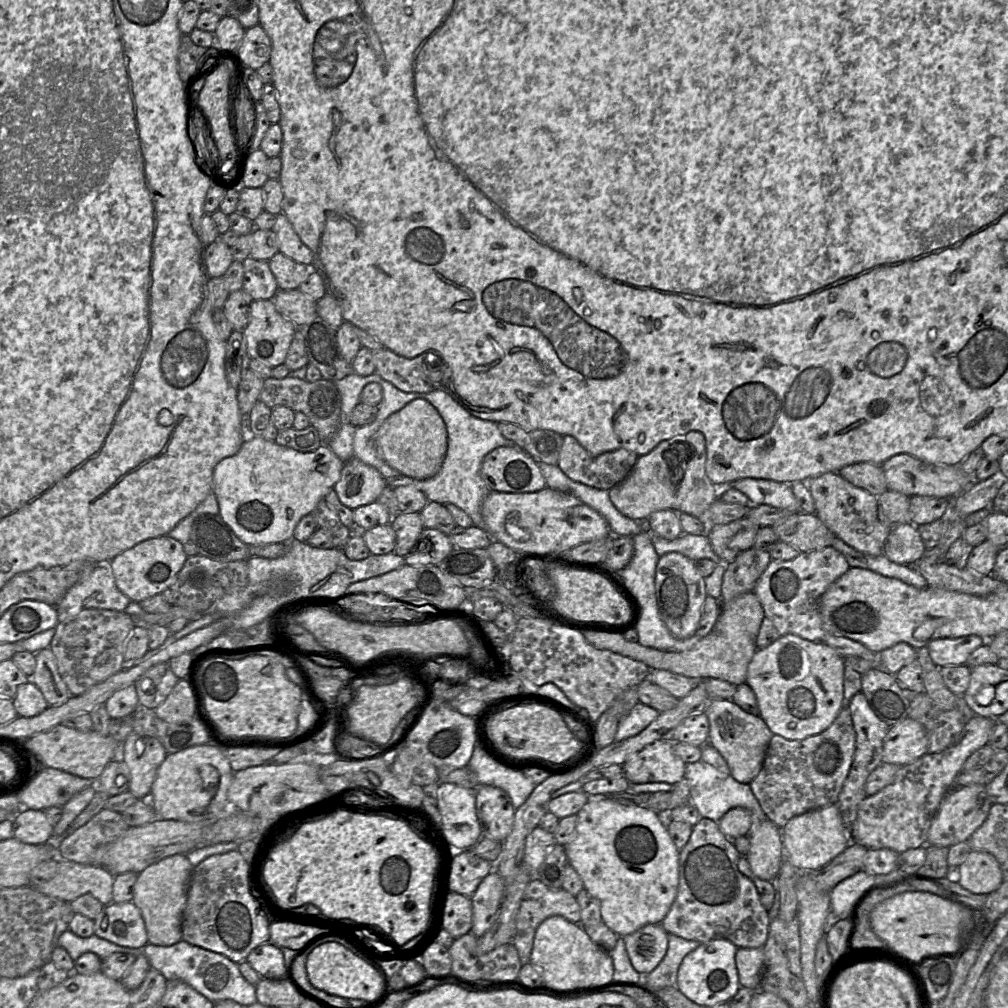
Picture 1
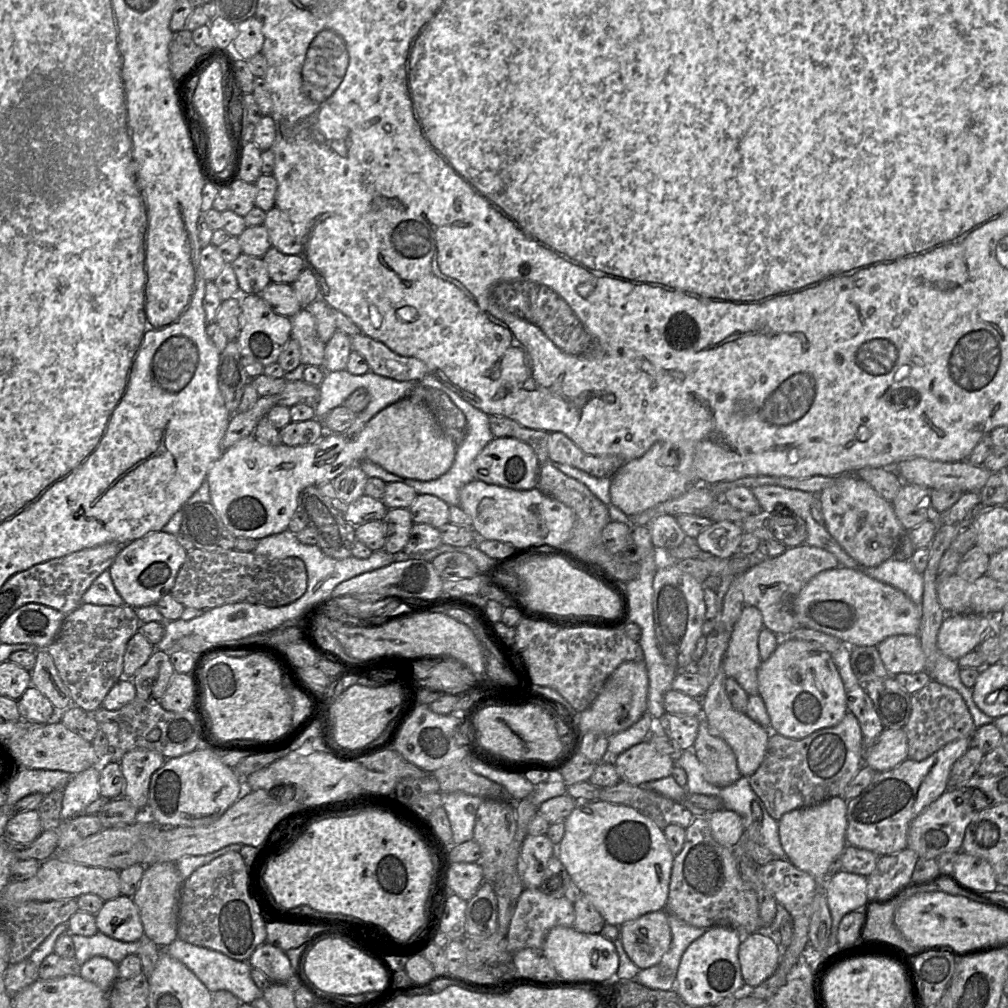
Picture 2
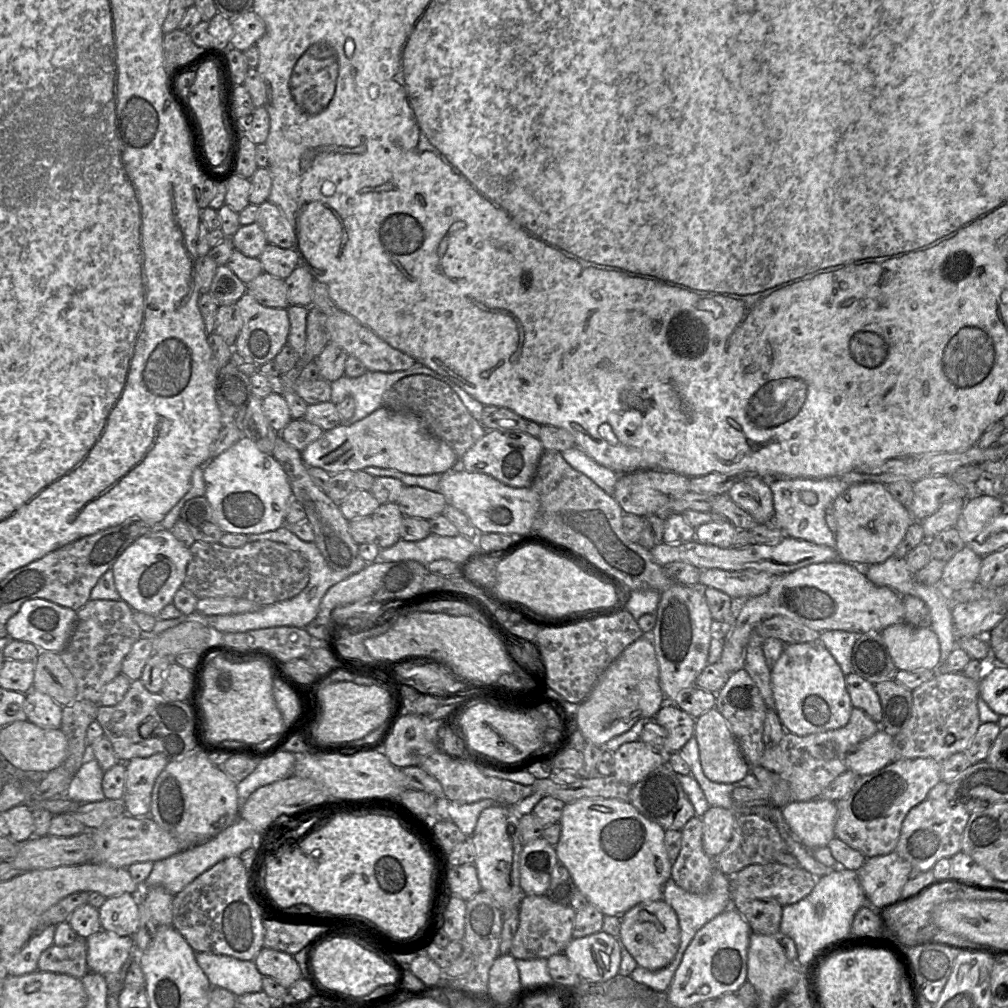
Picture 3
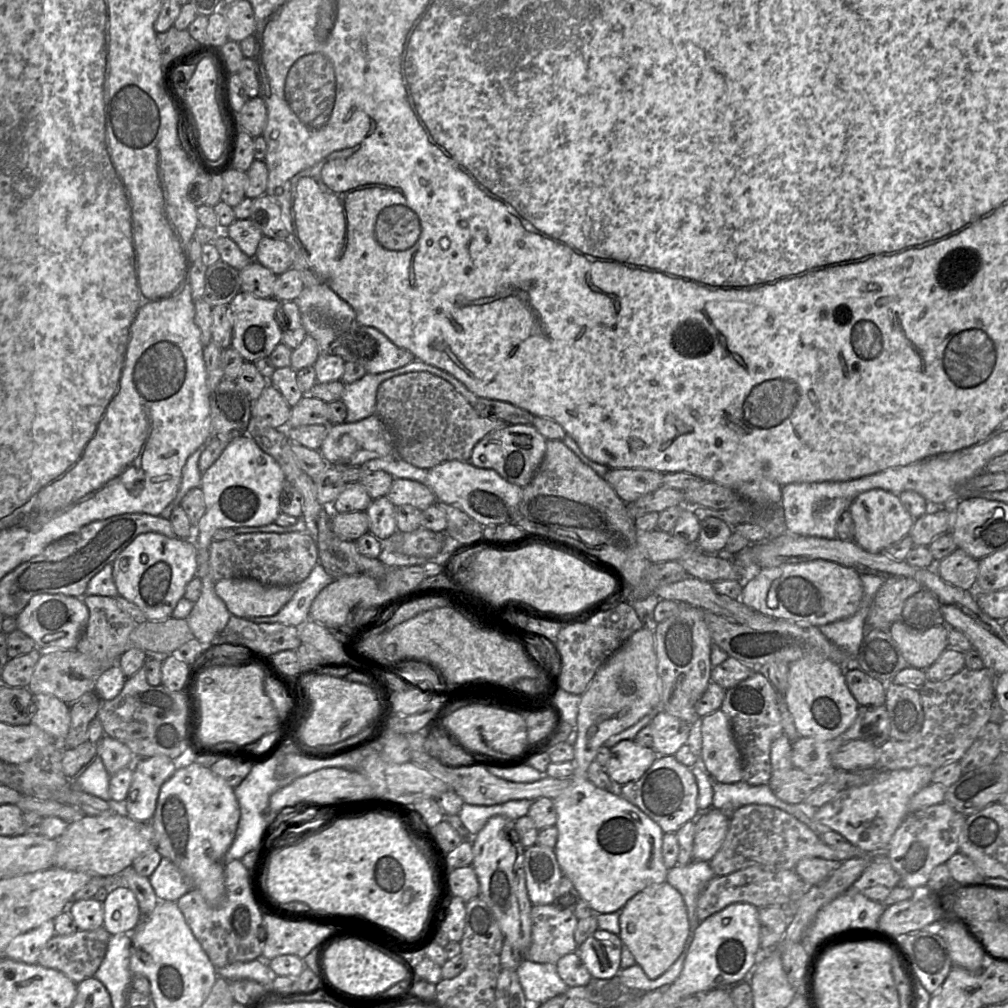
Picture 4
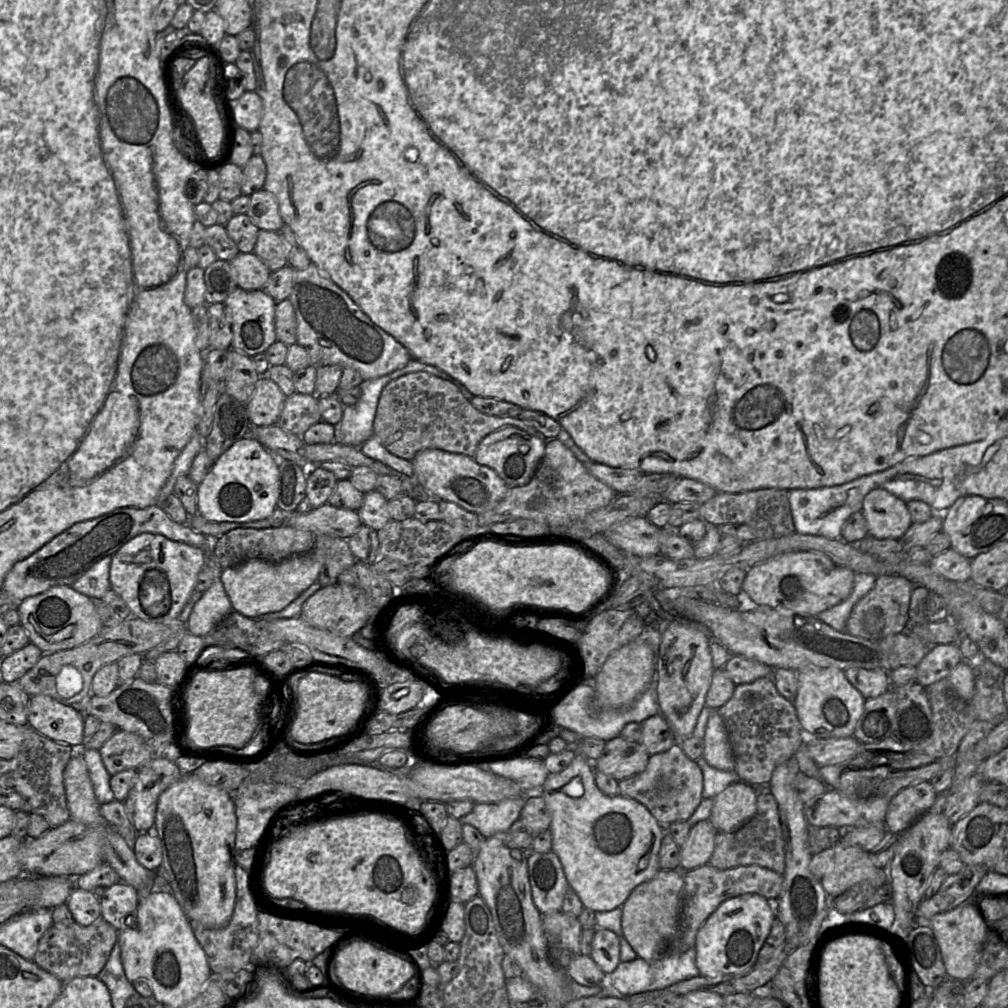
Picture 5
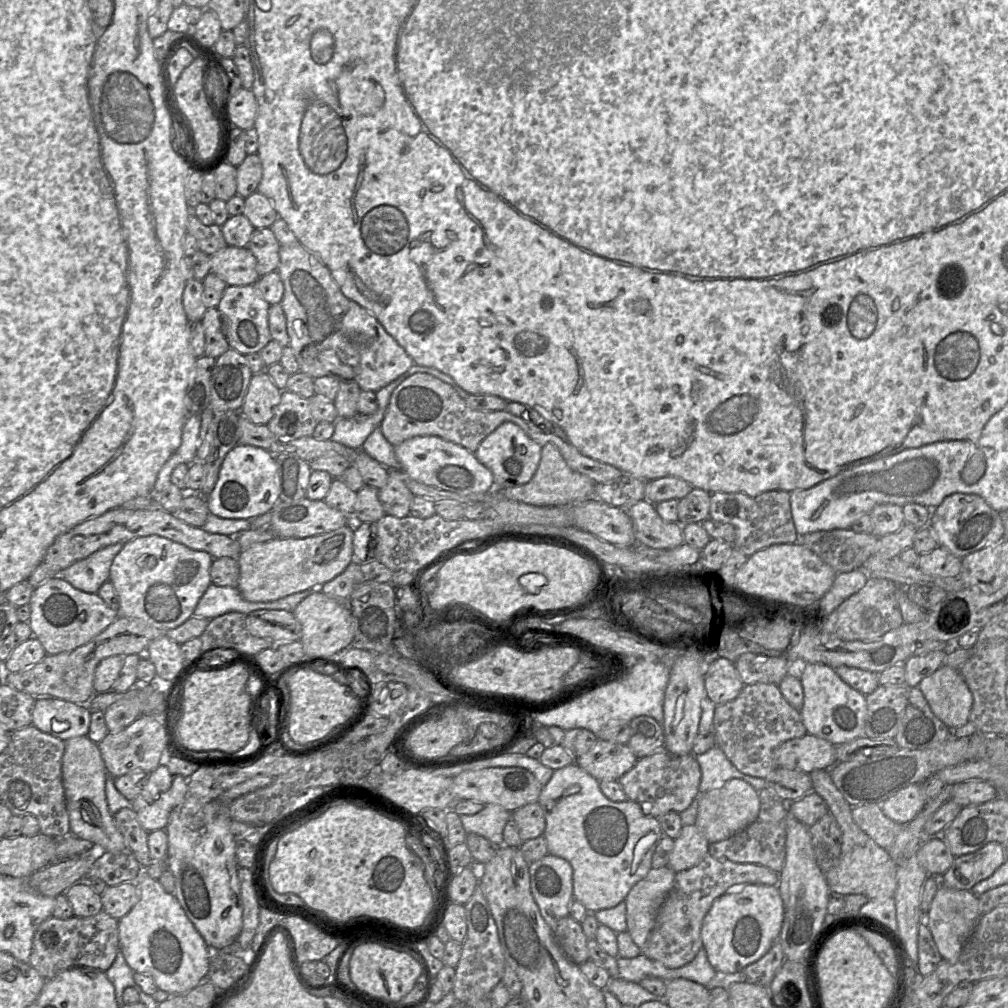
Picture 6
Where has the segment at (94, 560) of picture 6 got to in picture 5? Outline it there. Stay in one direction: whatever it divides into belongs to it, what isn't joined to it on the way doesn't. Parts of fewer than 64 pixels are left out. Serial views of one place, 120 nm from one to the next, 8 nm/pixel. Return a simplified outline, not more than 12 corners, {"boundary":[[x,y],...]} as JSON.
{"boundary":[[107,556],[88,569],[71,587],[91,599],[111,589]]}

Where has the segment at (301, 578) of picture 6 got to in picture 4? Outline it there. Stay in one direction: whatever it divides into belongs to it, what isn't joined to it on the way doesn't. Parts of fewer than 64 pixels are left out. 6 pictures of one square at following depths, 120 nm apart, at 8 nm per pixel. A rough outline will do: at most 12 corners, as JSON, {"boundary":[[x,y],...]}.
{"boundary":[[223,579],[217,595],[240,618],[273,616],[297,585]]}

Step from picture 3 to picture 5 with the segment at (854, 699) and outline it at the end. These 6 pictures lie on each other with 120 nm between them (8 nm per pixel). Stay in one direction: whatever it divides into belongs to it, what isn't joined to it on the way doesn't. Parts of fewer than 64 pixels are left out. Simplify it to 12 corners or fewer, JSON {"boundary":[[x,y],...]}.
{"boundary":[[851,668],[844,673],[865,700],[892,688],[888,672]]}

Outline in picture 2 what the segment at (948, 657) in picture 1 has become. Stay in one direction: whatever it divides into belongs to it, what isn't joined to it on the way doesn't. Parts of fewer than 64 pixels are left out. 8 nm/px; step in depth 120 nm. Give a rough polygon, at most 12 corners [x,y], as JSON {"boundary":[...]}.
{"boundary":[[946,614],[941,653],[958,660],[995,634],[998,616]]}

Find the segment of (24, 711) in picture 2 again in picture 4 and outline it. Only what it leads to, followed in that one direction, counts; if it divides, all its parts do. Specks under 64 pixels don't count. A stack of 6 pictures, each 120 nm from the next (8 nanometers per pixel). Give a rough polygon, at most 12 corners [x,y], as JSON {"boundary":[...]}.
{"boundary":[[33,694],[31,723],[61,742],[70,727],[70,705]]}

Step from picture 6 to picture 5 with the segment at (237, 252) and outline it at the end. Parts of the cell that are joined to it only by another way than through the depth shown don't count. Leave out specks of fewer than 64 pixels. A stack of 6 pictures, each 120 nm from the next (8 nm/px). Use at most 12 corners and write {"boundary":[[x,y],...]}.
{"boundary":[[254,253],[229,263],[237,286],[262,290],[271,274]]}

